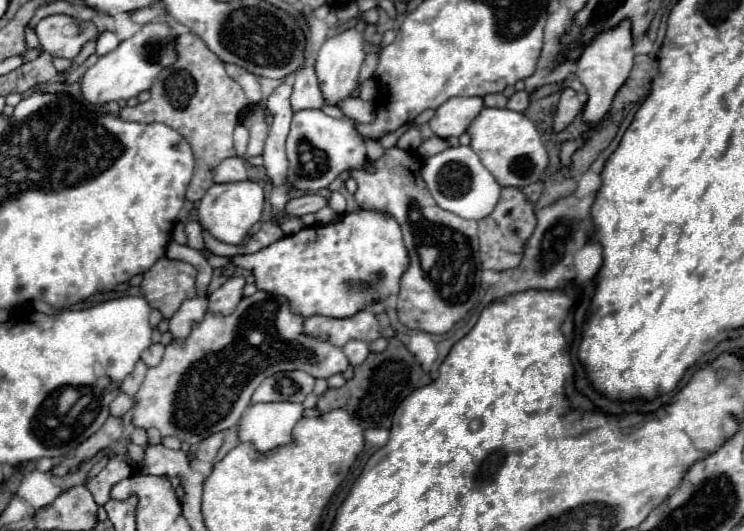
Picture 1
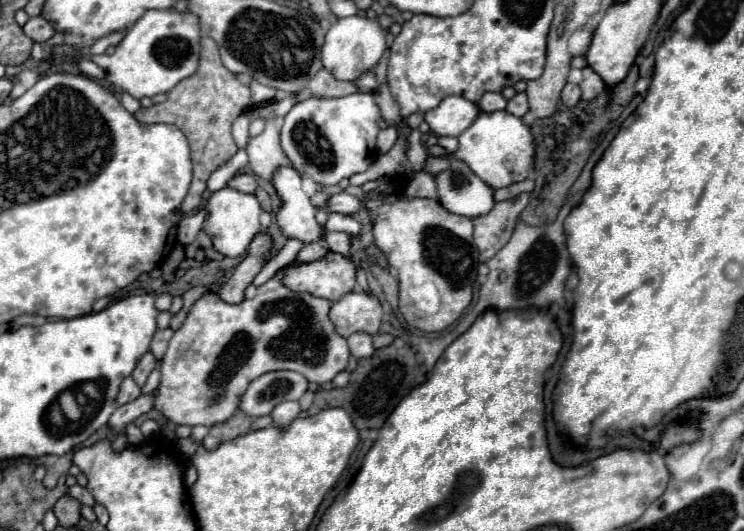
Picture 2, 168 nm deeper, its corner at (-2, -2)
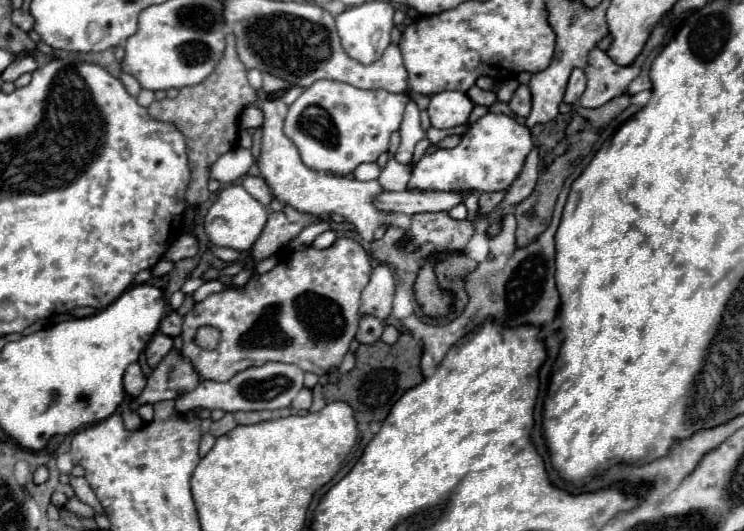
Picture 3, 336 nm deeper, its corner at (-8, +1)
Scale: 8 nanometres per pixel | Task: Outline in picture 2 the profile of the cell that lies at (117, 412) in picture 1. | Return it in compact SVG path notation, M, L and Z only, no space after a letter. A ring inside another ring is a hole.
M126 377L124 381L122 381L122 385L120 385L120 393L118 393L118 397L116 397L116 403L118 405L124 405L124 403L130 403L130 401L134 401L136 397L140 397L140 387L136 385L136 381L132 379L132 377Z

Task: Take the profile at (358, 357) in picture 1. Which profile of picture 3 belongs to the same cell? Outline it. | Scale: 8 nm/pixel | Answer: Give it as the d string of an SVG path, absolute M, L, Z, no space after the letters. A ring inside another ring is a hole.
M362 316L356 332L356 340L360 344L374 344L380 340L382 330L384 330L384 324L380 320L374 320L374 316Z

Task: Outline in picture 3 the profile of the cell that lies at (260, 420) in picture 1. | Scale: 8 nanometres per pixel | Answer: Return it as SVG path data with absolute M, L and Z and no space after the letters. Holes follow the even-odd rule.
M304 388L294 400L292 400L292 408L296 410L308 410L312 404L312 392L308 388Z

